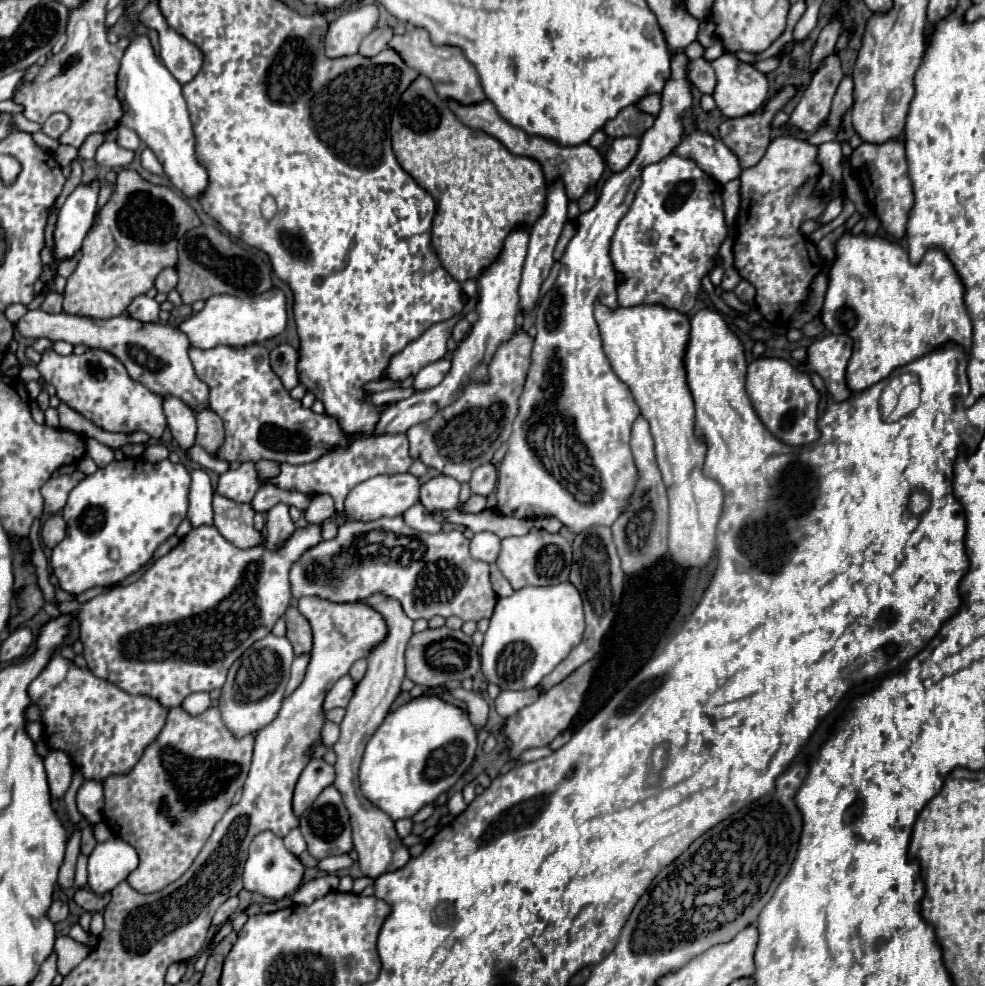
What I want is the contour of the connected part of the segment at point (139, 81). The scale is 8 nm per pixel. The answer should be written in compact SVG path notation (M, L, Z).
M135 36L131 40L131 46L121 60L117 90L121 102L125 104L125 114L119 124L135 128L139 138L155 152L163 164L165 176L177 190L183 192L183 196L201 198L209 186L209 174L195 154L195 134L191 128L185 98L181 94L181 84L171 76L163 62L157 60L147 36Z

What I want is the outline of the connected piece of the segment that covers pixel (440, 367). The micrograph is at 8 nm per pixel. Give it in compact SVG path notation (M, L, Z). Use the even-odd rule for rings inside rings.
M441 358L441 360L433 362L433 364L427 364L427 366L421 368L419 374L415 376L413 388L415 388L417 392L419 392L419 390L433 388L433 386L437 386L437 384L445 378L445 374L447 374L449 370L451 370L451 360L447 360L447 358Z

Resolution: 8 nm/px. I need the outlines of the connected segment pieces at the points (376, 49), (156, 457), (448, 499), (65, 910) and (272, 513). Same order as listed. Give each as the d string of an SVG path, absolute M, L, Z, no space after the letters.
M377 28L377 30L373 30L369 36L363 38L363 42L359 46L359 56L365 56L365 58L377 56L381 50L387 48L387 40L391 36L393 36L393 30L389 30L389 28Z
M153 442L147 450L145 450L145 458L149 460L149 462L159 462L159 460L165 460L169 456L169 450L163 446L163 444L157 444L157 442Z
M451 476L431 478L421 486L421 504L431 514L455 510L459 502L459 488L461 484L457 480L451 480Z
M55 900L53 906L51 906L49 916L51 916L53 922L61 922L61 920L65 920L69 916L69 906L65 902L61 902L61 900Z
M275 504L267 512L267 532L265 532L265 544L267 550L279 550L285 546L285 542L293 536L295 524L289 518L289 506L287 504Z

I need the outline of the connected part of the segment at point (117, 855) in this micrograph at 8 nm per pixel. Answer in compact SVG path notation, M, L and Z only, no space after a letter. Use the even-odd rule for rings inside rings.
M119 836L95 846L89 856L89 888L103 896L123 882L139 864L135 848Z

